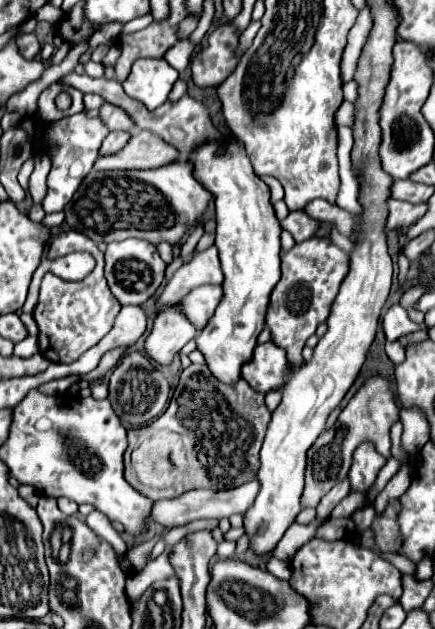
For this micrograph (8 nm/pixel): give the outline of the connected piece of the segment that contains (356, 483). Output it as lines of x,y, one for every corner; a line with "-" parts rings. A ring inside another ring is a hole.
362,444
362,448
354,452
354,464
348,474
352,492
366,492
374,484
384,464
386,464
384,456
378,456
378,452
370,448
370,444

